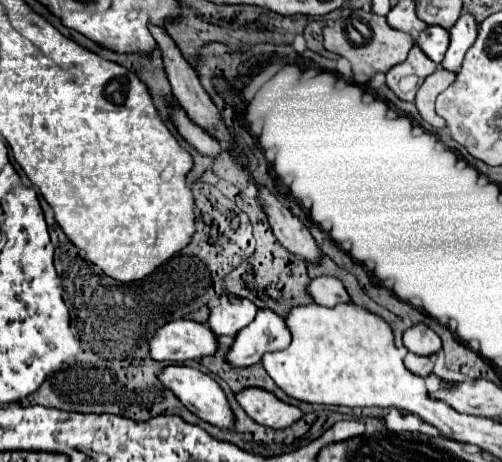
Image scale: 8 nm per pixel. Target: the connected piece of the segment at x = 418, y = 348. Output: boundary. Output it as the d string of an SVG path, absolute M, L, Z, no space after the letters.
M417 323L411 329L407 329L403 335L403 343L411 353L421 355L421 357L429 357L433 353L439 353L443 347L439 335L423 323Z

